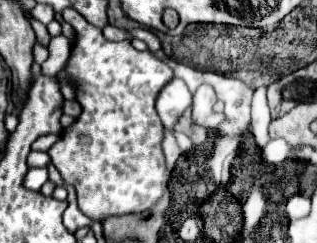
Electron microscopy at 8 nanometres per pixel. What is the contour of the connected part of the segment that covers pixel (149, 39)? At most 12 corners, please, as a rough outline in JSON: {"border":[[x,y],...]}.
{"border":[[137,28],[131,30],[135,38],[143,40],[151,52],[161,48],[161,42],[153,32]]}

